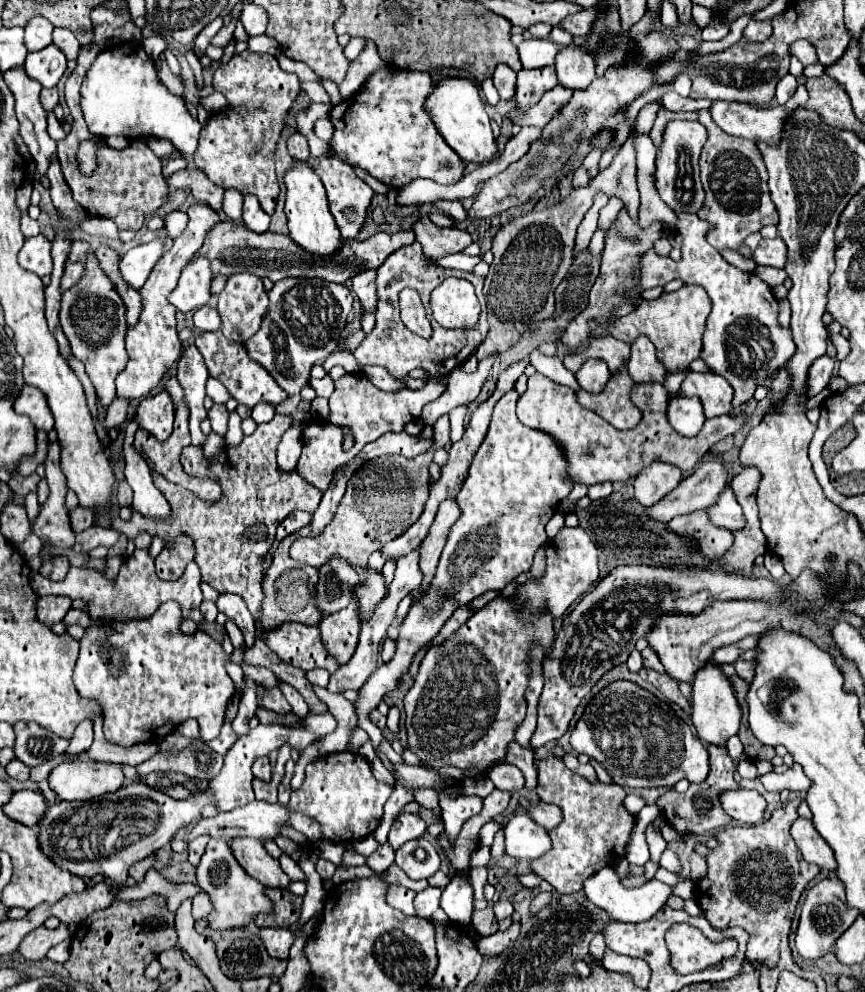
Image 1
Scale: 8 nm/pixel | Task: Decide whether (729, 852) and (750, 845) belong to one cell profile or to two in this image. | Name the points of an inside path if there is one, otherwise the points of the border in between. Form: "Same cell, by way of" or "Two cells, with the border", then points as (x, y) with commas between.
Same cell, by way of (741, 852)

